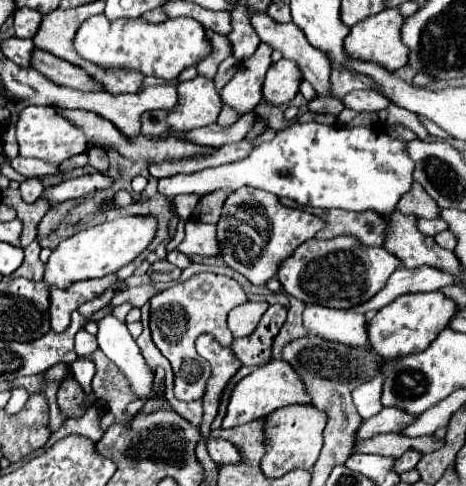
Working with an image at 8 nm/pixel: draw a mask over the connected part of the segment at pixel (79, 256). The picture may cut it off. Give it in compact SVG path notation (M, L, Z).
M127 216L127 218L117 218L113 222L99 224L95 228L81 230L73 234L71 238L63 240L49 256L45 264L45 284L57 286L61 290L67 290L71 284L79 280L89 280L89 278L101 278L107 274L117 272L125 264L129 264L133 258L137 258L153 240L155 236L157 222L155 218L141 218L141 216Z

